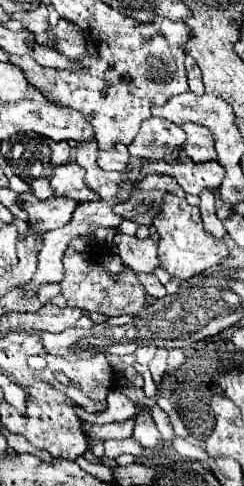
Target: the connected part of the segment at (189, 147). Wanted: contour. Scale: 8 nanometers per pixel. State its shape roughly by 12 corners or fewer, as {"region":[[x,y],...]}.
{"region":[[183,123],[183,151],[195,161],[217,159],[213,135]]}

